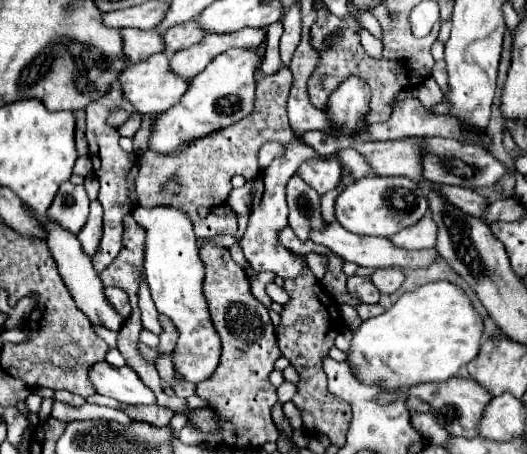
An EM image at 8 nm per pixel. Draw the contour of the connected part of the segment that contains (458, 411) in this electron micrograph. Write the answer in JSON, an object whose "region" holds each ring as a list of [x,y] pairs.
{"region":[[[449,378],[445,382],[429,382],[429,384],[417,384],[409,388],[411,396],[419,396],[425,402],[431,404],[431,412],[435,414],[437,422],[445,426],[453,436],[463,436],[463,438],[477,438],[479,436],[479,420],[481,412],[489,406],[489,400],[493,400],[491,392],[485,392],[481,384],[477,384],[471,378]]]}

